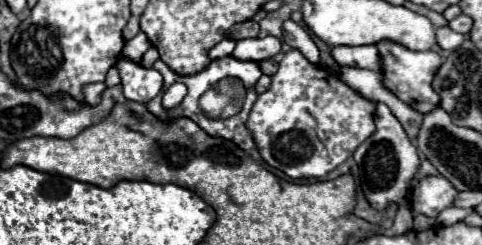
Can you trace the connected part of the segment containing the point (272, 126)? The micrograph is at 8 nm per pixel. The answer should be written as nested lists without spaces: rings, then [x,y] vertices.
[[[291,50],[283,54],[277,74],[271,76],[271,88],[265,94],[259,94],[247,126],[253,132],[255,144],[269,166],[283,170],[293,180],[323,178],[335,166],[343,164],[355,152],[355,148],[375,132],[373,110],[375,104],[351,90],[337,78],[337,74],[309,64],[299,50]]]

